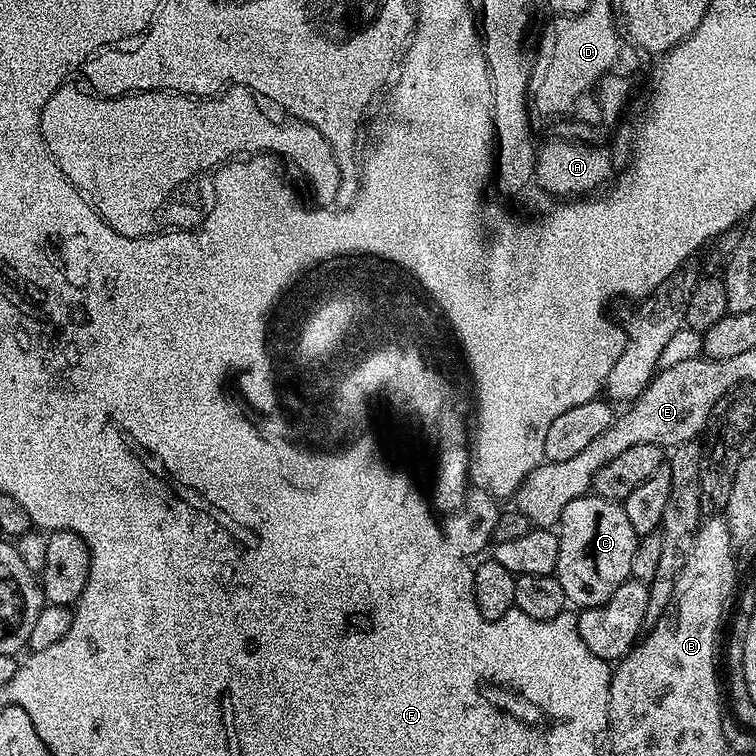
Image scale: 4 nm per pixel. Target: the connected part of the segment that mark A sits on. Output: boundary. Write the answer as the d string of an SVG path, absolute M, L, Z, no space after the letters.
M574 118L572 126L566 126L558 134L566 134L566 142L553 142L551 147L543 147L537 151L535 183L540 183L542 191L549 192L552 196L560 196L556 198L584 198L603 189L613 179L612 156L608 152L600 153L598 130L584 128L584 122Z

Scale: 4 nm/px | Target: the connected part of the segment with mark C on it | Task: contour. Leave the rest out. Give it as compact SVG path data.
M595 494L579 496L562 510L558 525L558 566L555 576L562 582L569 605L577 609L597 608L607 602L629 580L638 539L623 503Z

